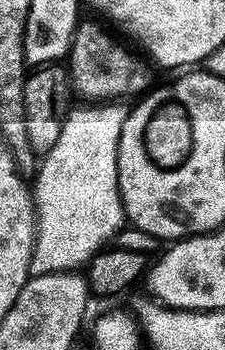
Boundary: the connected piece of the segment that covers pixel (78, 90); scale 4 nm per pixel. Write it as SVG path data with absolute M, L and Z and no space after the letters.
M79 21L68 55L72 90L90 104L110 104L115 100L133 99L151 89L150 74L134 54L129 54L108 31L94 22Z

